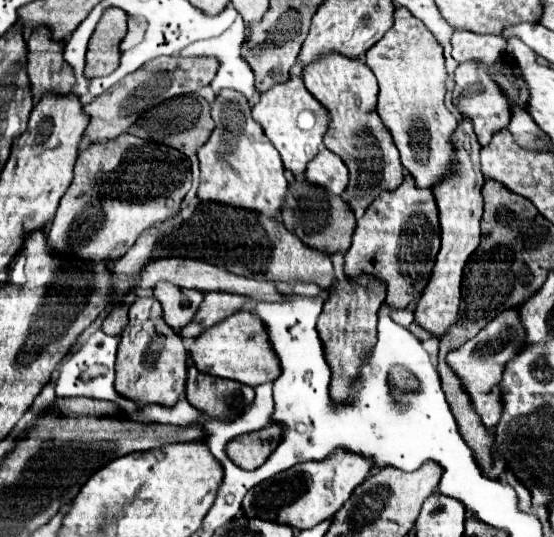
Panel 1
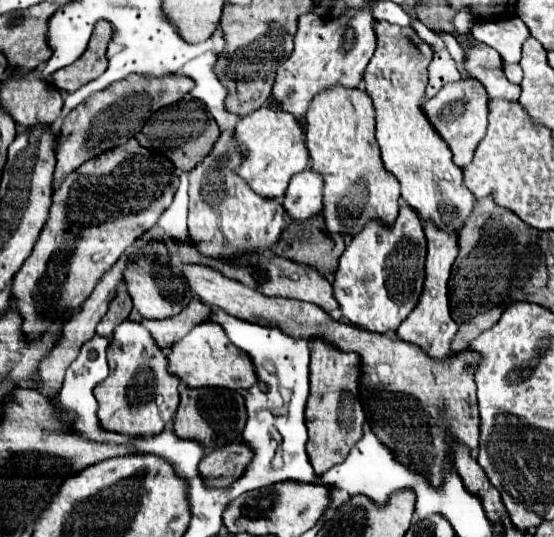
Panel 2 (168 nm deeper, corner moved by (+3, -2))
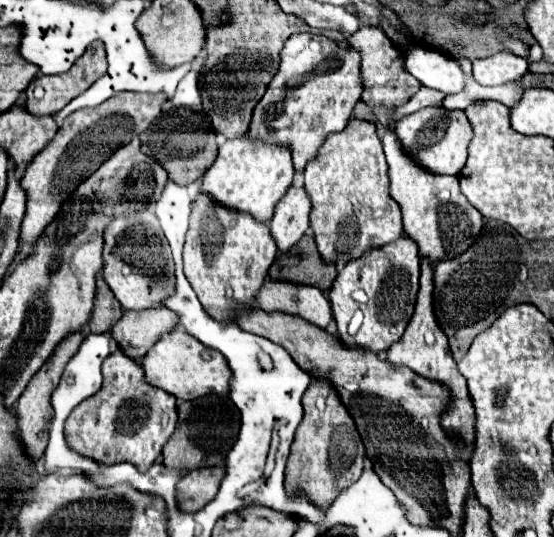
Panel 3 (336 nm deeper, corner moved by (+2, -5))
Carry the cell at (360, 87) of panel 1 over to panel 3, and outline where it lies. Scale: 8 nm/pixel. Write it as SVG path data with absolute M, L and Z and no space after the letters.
M351 119L347 129L331 133L319 157L305 169L305 191L311 199L311 229L323 263L347 265L367 249L393 243L403 235L399 205L389 197L387 161L375 125Z

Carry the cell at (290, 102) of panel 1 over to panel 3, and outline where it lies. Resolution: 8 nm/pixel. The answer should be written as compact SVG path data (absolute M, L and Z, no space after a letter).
M251 137L229 139L219 147L219 155L213 167L205 173L201 193L209 195L211 201L239 211L249 213L259 223L269 223L273 217L273 207L287 193L293 181L293 161L289 149L267 145L263 141L251 141Z

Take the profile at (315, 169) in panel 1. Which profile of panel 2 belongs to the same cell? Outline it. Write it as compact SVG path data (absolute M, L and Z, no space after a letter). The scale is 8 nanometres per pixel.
M302 170L294 174L290 186L286 190L286 200L282 202L288 214L296 220L306 220L312 214L322 212L322 190L324 190L324 176L316 170Z

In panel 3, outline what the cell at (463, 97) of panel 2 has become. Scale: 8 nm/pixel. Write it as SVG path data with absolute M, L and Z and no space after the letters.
M425 107L417 113L411 113L399 119L393 127L403 151L425 171L433 175L459 175L467 161L467 147L473 137L471 123L467 121L463 111L447 113L443 107Z

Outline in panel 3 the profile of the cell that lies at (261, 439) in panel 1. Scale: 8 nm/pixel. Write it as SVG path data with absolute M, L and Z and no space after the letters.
M223 467L189 471L185 477L181 477L181 481L175 487L177 507L183 513L199 511L215 497L221 479L223 479Z

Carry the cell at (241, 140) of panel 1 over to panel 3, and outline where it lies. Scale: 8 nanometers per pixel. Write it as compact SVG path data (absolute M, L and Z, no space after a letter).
M203 193L197 195L191 209L191 225L187 231L183 261L191 287L195 289L203 309L213 319L233 323L239 313L253 309L255 295L277 255L275 241L271 241L267 229L267 225L251 221L245 213L219 209L219 205L211 205Z

